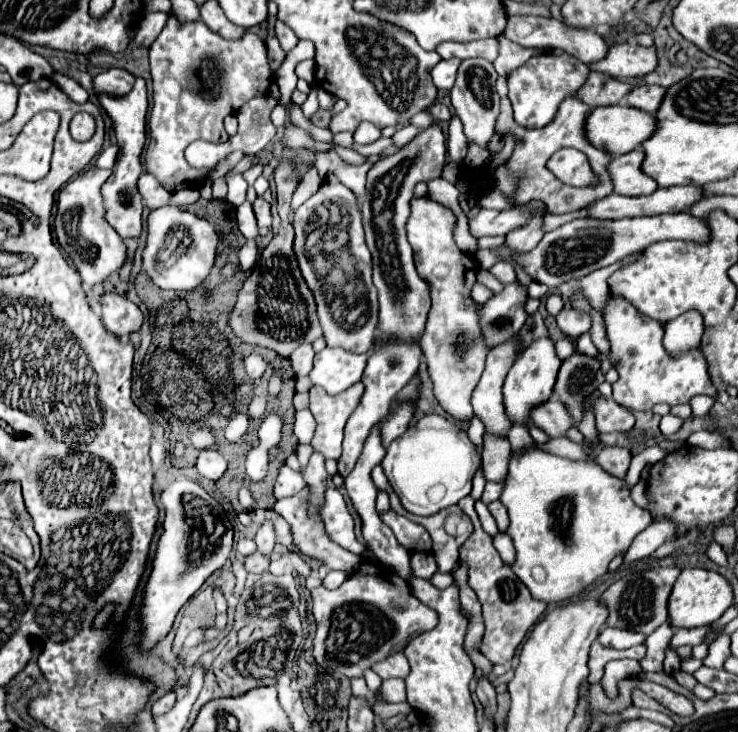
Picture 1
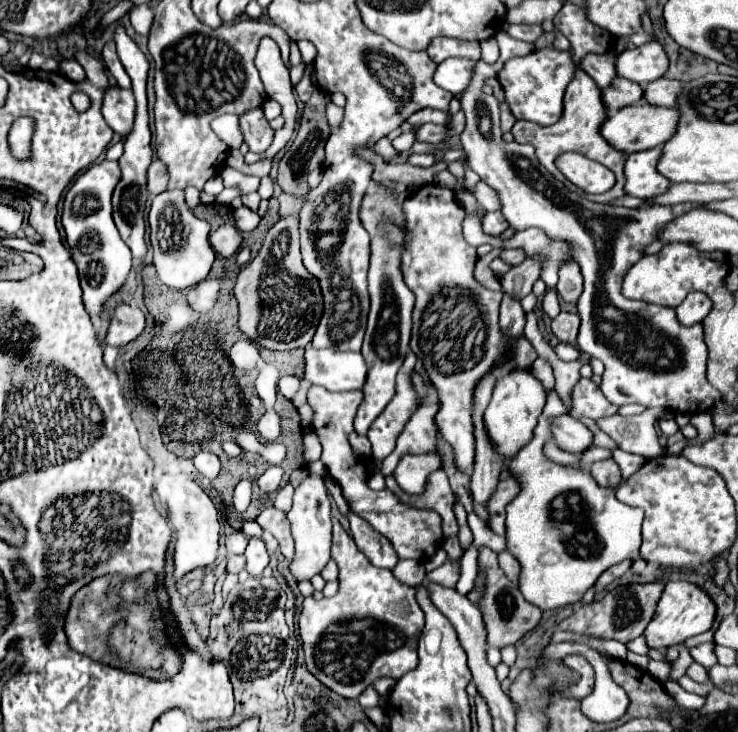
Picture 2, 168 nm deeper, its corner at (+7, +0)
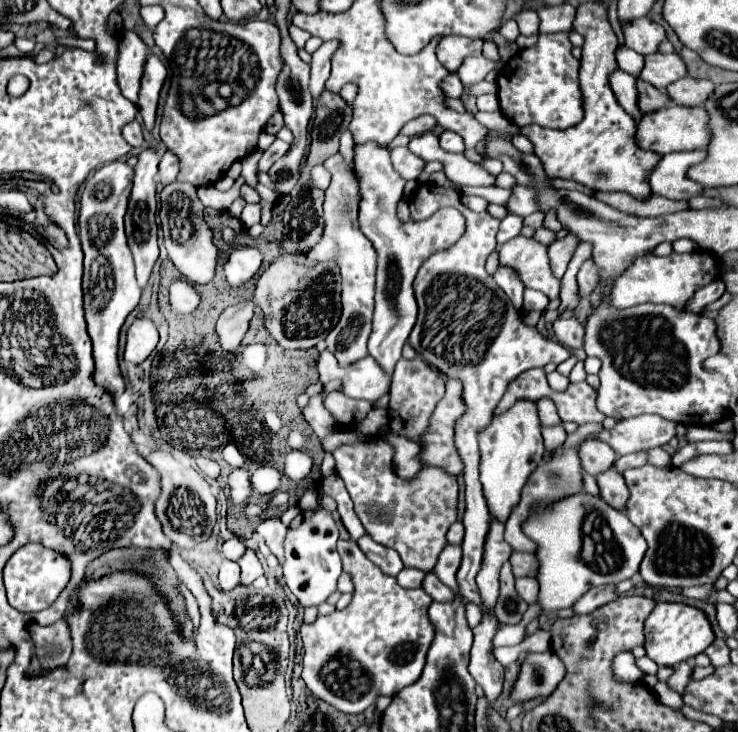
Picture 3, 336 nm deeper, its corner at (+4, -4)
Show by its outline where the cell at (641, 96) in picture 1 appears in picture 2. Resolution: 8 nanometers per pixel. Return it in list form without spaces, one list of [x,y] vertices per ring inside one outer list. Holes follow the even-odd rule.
[[[655,79],[649,85],[645,85],[643,99],[651,105],[659,107],[673,107],[677,99],[677,91],[681,91],[681,81],[671,81],[671,79]]]

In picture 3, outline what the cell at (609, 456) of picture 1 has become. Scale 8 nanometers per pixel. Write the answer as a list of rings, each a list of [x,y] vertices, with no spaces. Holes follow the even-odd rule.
[[[612,469],[612,471],[604,471],[604,475],[600,475],[596,479],[598,479],[598,487],[600,487],[600,497],[616,511],[626,513],[626,501],[630,497],[630,493],[628,493],[622,473]]]

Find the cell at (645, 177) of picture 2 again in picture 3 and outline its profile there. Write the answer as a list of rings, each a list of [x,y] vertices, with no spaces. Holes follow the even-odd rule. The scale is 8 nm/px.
[[[680,151],[680,153],[668,153],[662,157],[662,161],[656,165],[656,169],[650,175],[650,187],[652,193],[664,195],[668,199],[692,199],[704,191],[704,187],[696,181],[692,181],[686,173],[692,165],[702,163],[706,159],[706,151]]]

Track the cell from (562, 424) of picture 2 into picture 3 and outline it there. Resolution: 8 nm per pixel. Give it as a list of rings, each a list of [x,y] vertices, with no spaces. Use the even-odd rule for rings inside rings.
[[[584,441],[580,445],[580,459],[582,459],[584,471],[590,473],[592,477],[596,477],[614,467],[616,453],[612,451],[610,445],[606,445],[602,441]]]

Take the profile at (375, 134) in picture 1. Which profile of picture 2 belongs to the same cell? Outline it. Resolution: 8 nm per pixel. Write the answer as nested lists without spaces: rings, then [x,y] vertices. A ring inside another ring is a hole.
[[[379,139],[375,145],[373,145],[373,151],[385,159],[391,159],[397,155],[397,151],[391,147],[391,141],[389,139]]]

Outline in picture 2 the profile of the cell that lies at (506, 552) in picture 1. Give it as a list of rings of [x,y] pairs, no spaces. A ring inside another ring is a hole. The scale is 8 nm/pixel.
[[[501,551],[501,553],[499,553],[499,565],[501,565],[503,573],[505,573],[511,581],[517,581],[519,563],[517,563],[517,559],[515,559],[509,551]]]

